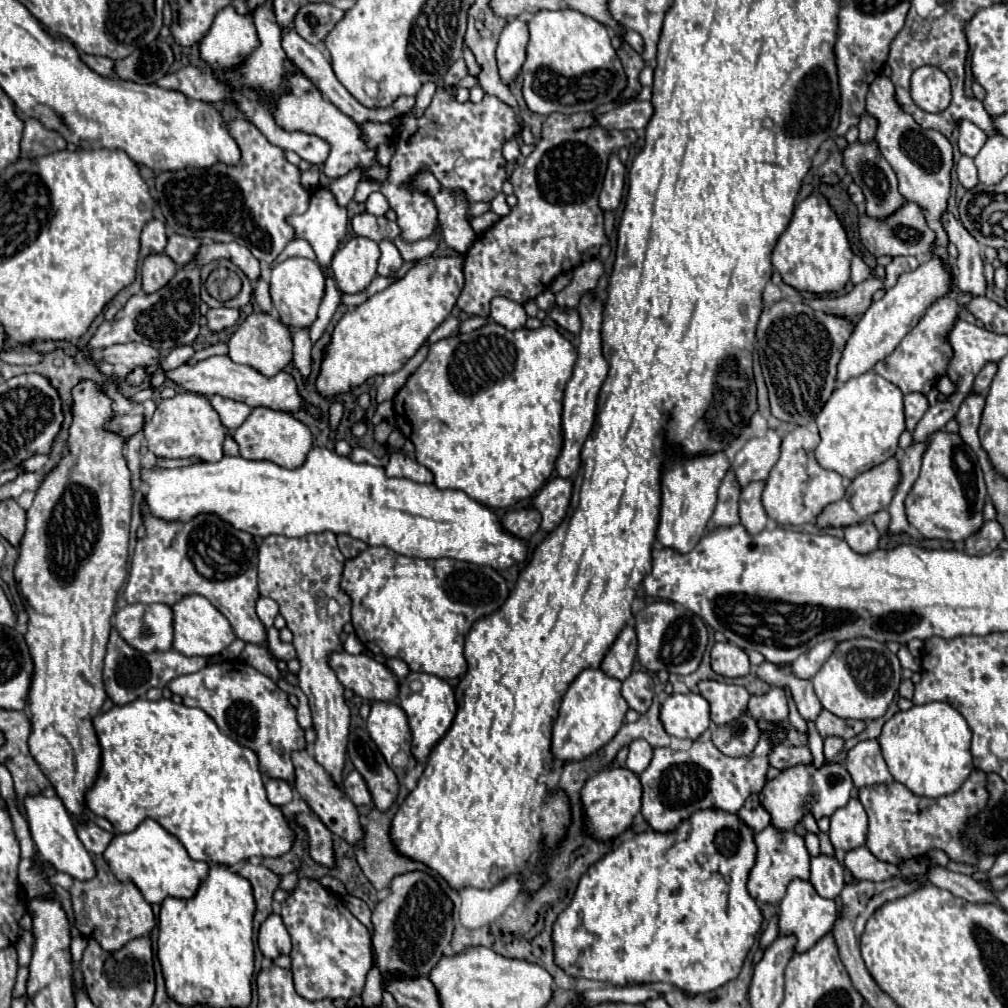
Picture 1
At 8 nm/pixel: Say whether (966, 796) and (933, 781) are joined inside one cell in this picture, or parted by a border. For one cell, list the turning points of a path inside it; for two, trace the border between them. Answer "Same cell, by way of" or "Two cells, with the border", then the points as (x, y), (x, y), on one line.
Two cells, with the border (894, 780), (905, 785), (915, 795), (937, 798), (956, 793), (961, 788), (961, 785), (964, 785), (964, 782), (969, 778), (974, 768)

